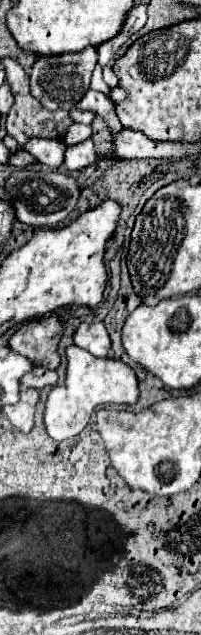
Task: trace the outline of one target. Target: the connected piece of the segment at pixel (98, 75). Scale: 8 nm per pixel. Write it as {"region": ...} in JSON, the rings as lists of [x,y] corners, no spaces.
{"region":[[[96,66],[96,68],[94,68],[94,74],[92,74],[92,88],[98,90],[98,92],[104,92],[106,96],[110,94],[110,88],[108,88],[106,82],[102,80],[102,66]]]}

